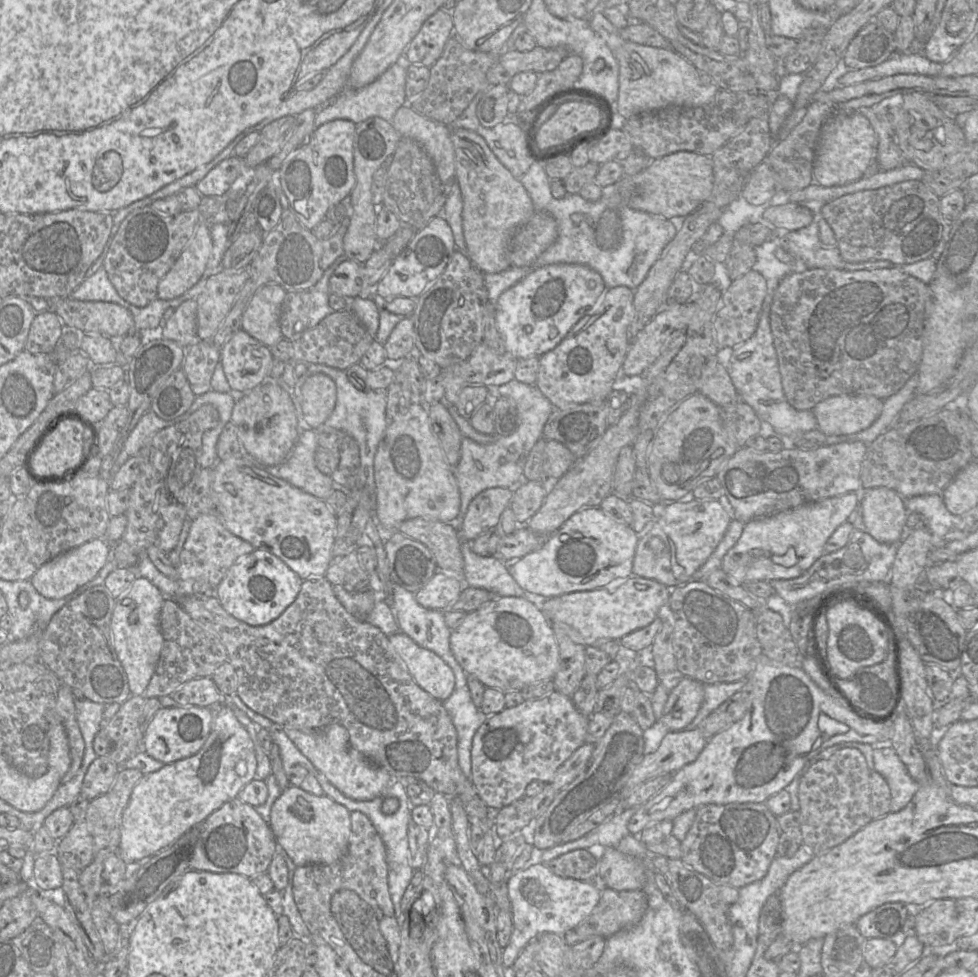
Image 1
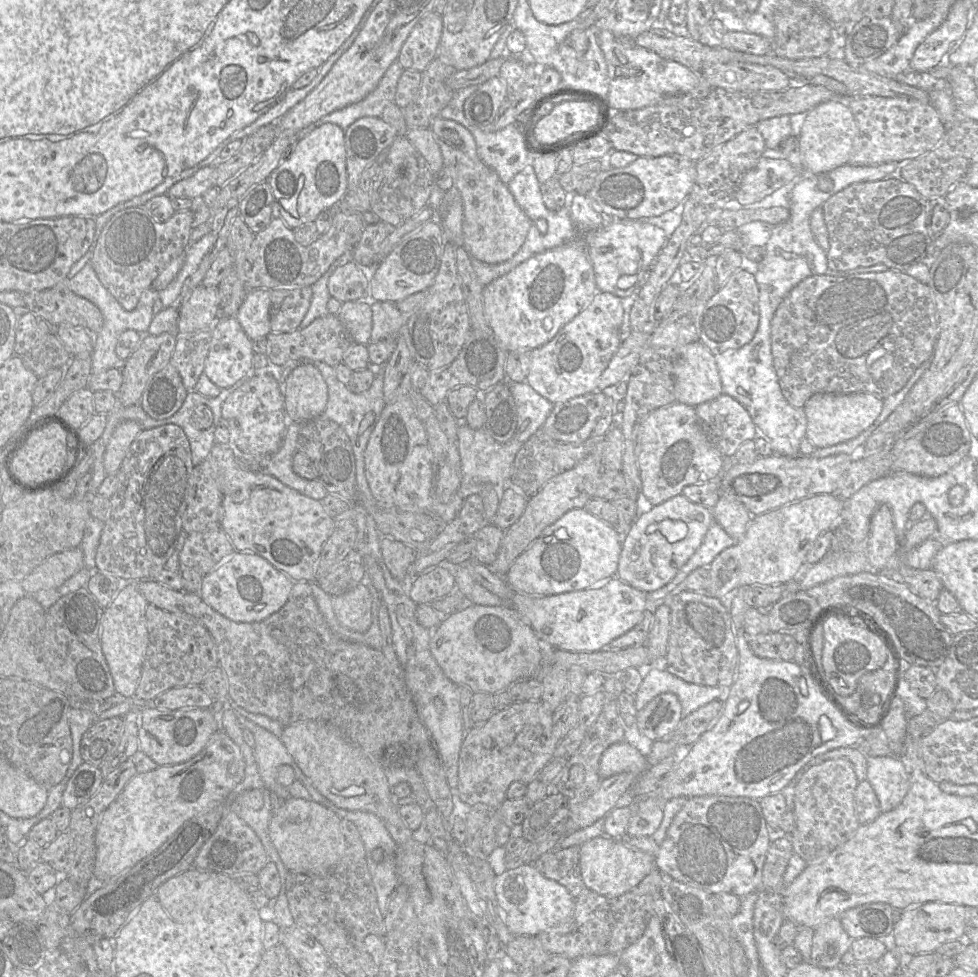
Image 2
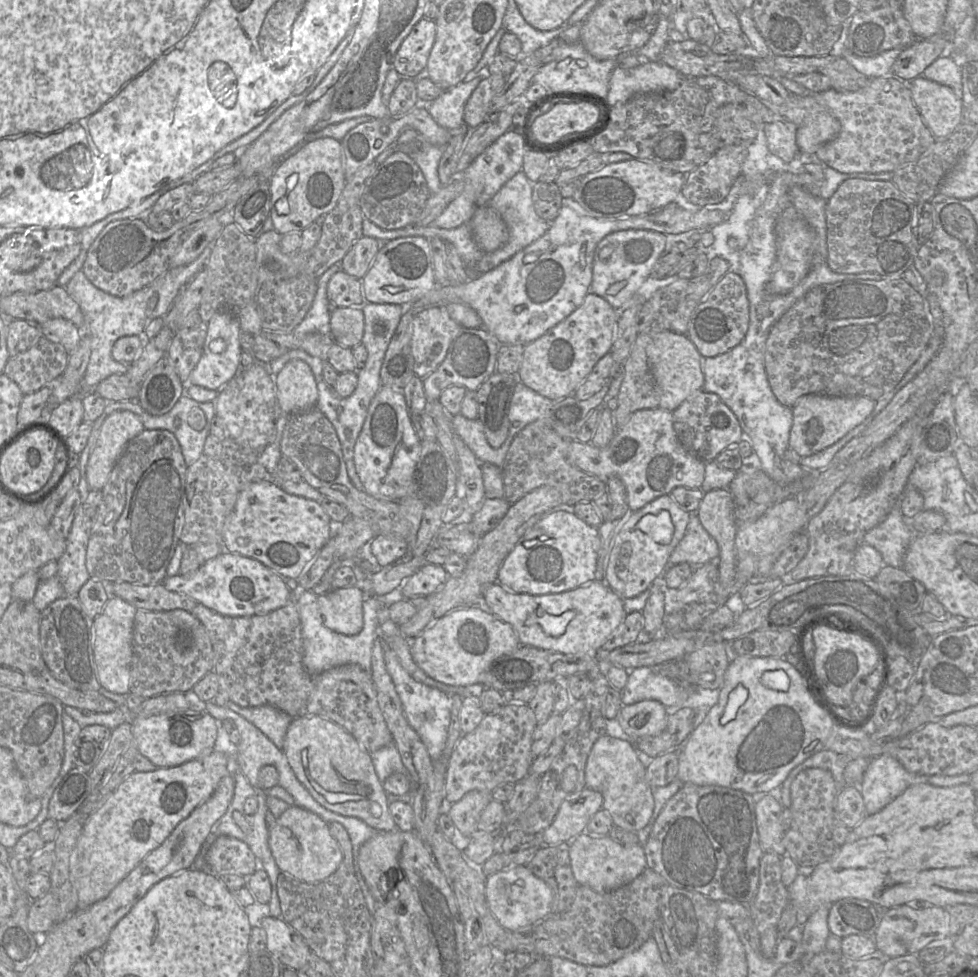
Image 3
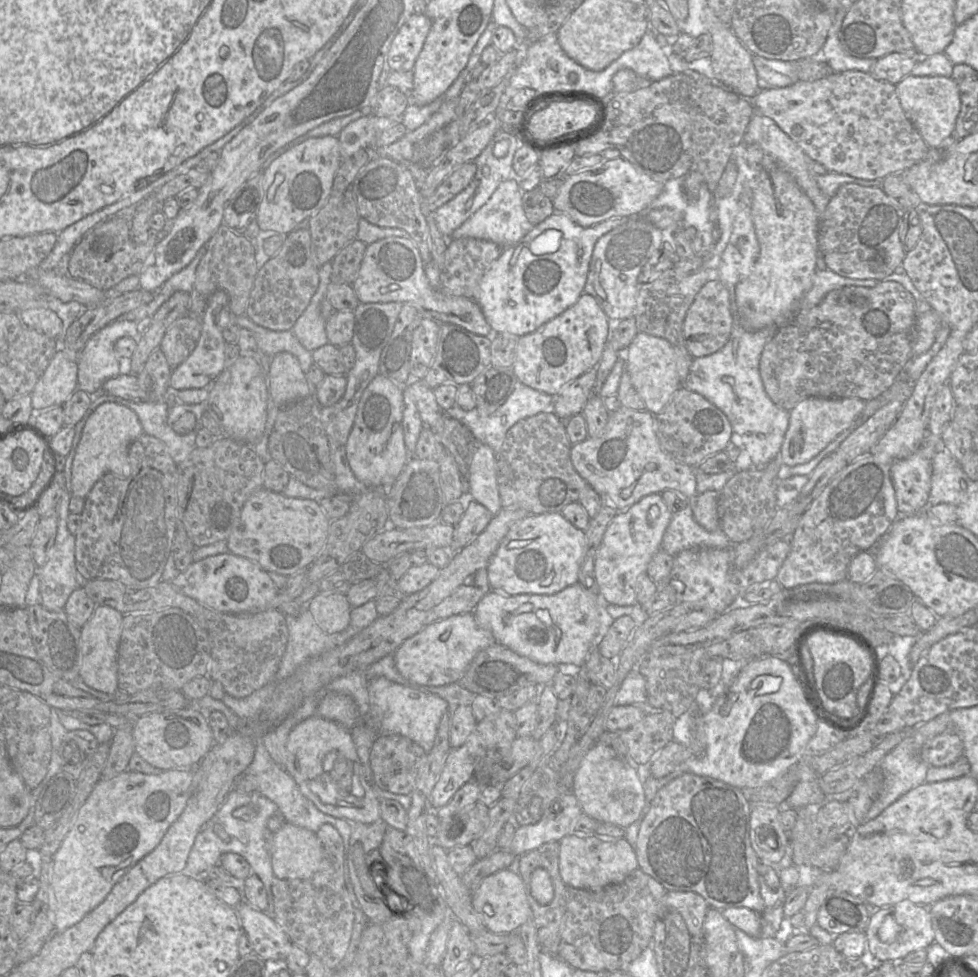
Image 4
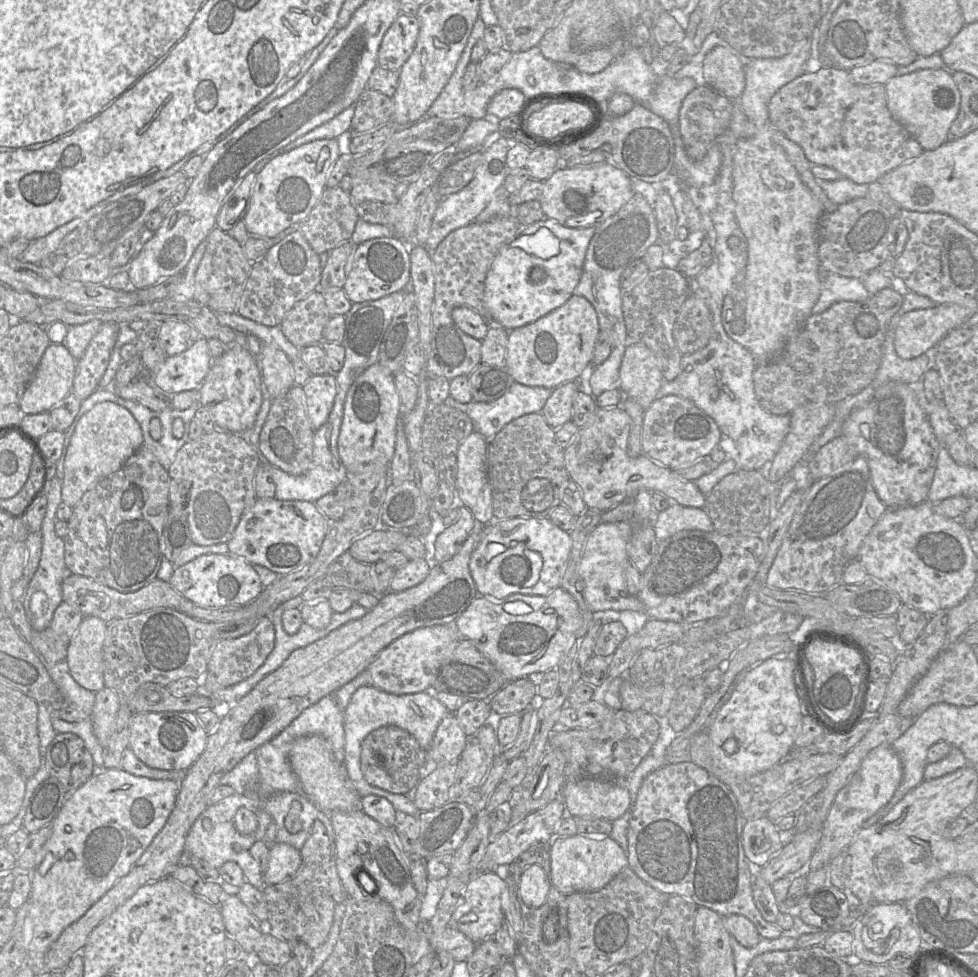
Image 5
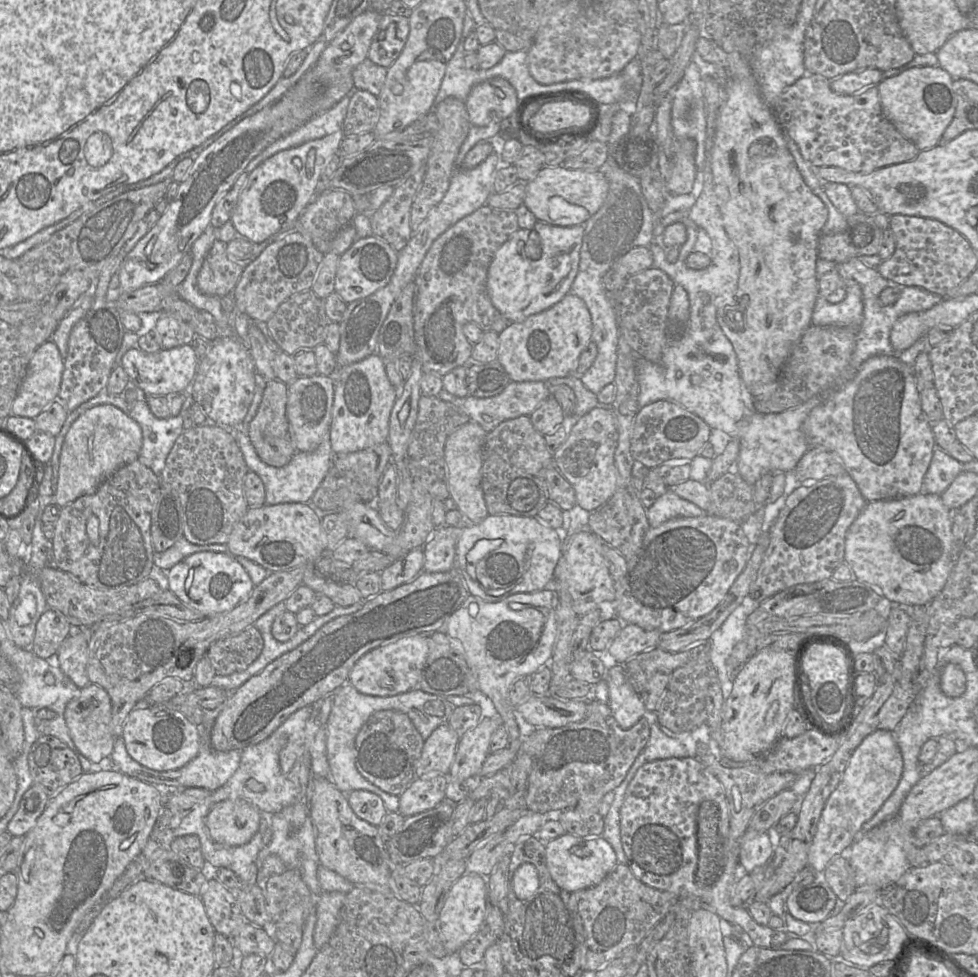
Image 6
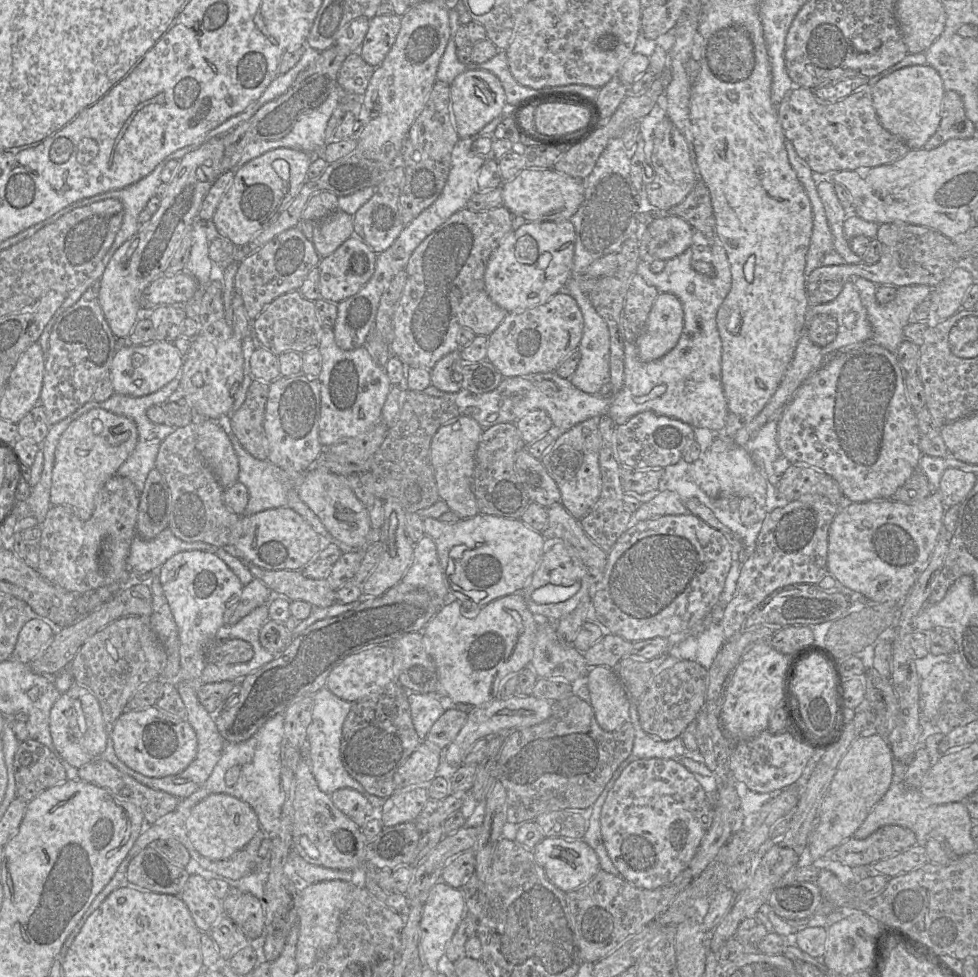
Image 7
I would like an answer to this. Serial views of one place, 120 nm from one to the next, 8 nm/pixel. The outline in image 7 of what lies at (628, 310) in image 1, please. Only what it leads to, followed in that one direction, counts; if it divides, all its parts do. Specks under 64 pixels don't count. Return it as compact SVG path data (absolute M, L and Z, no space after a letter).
M561 290L545 303L508 313L488 336L487 357L503 377L555 372L562 361L579 347L584 318L576 300Z

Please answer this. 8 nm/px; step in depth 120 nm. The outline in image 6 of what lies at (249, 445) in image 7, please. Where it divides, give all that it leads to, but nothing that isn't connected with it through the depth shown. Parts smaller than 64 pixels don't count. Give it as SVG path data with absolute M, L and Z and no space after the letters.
M277 379L267 382L257 413L248 429L249 439L259 458L264 463L274 467L287 465L297 452L286 415L287 400L288 385Z

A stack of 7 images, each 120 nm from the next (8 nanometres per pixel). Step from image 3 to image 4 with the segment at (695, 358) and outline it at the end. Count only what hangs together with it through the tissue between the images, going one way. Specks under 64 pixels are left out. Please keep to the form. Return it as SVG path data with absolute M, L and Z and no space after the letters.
M638 333L625 351L617 352L619 358L624 359L625 371L645 402L646 410L653 415L659 414L672 394L683 384L677 372L676 347L664 338Z

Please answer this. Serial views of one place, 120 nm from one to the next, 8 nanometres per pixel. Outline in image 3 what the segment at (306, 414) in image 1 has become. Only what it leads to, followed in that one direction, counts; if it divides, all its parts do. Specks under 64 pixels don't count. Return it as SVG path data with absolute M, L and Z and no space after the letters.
M299 359L287 362L275 376L276 396L285 414L303 411L316 405L318 389L310 366Z

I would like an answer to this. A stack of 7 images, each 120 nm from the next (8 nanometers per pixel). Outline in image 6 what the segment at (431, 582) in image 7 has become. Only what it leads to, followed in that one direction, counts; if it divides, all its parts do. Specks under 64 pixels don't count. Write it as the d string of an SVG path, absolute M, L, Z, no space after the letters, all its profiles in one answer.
M442 526L422 546L425 572L448 572L454 567L456 544L463 526Z

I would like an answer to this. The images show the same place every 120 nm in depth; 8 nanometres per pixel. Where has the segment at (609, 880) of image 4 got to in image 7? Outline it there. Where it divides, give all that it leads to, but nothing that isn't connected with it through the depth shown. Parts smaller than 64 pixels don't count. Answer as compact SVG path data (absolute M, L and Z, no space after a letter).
M544 838L533 852L548 879L565 893L585 885L601 870L596 852L583 840Z

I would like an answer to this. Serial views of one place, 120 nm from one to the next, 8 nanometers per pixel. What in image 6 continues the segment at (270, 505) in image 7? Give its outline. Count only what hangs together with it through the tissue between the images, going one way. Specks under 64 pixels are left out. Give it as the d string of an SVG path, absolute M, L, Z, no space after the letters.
M257 372L256 377L257 384L252 403L242 423L238 428L233 429L234 437L243 454L245 463L249 471L256 473L265 486L265 505L276 505L281 503L310 503L315 491L320 486L329 469L334 465L334 453L330 442L330 431L325 433L320 445L314 451L296 452L290 462L285 466L274 467L264 463L256 453L256 450L248 436L250 422L257 413L266 384Z

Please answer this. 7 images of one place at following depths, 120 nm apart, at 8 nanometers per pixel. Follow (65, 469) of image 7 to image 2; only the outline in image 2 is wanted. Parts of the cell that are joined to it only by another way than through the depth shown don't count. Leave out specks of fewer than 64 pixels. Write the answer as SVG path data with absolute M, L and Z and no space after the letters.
M124 420L114 430L104 453L104 469L107 475L115 474L121 466L130 445L142 431L135 421Z

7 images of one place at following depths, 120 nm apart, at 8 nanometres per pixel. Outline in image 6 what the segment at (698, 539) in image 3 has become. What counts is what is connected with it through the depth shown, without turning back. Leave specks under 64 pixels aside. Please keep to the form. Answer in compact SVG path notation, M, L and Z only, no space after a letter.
M671 491L658 496L654 504L647 510L650 527L658 527L662 523L678 517L700 517L705 512L691 502L684 500Z

